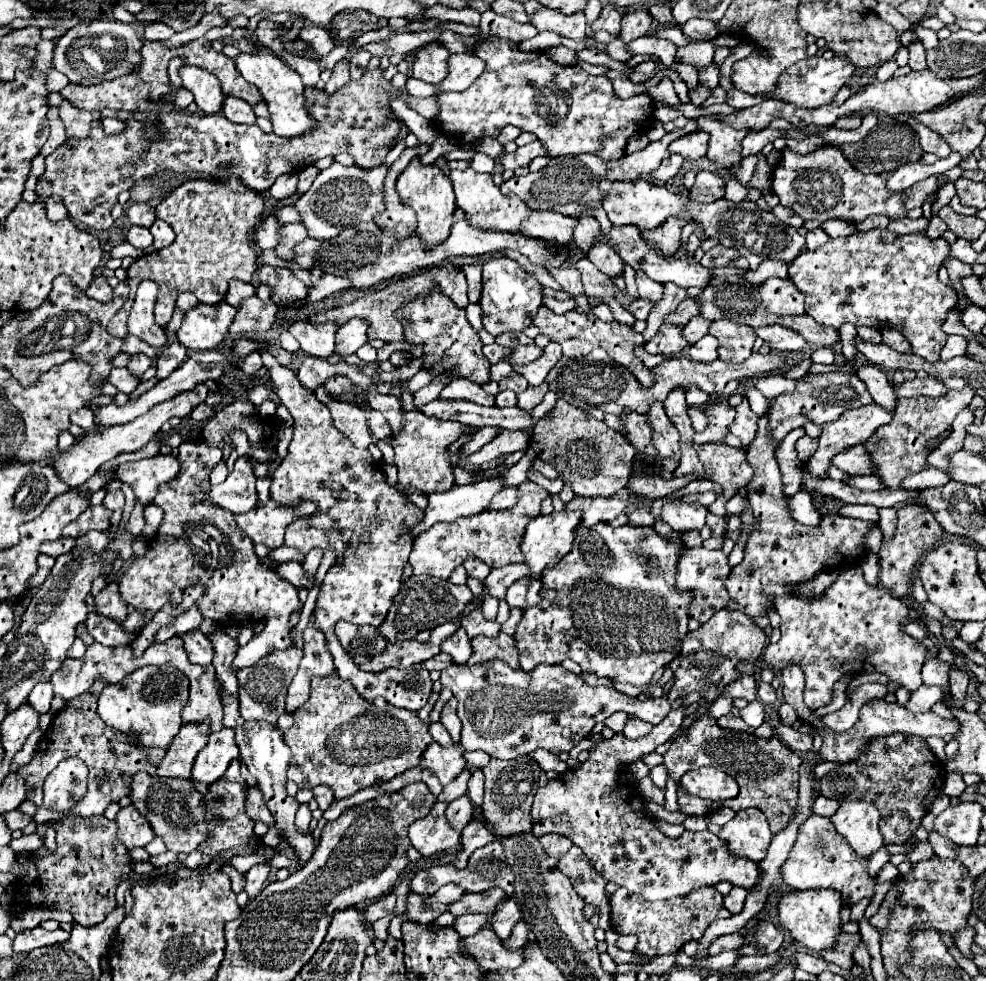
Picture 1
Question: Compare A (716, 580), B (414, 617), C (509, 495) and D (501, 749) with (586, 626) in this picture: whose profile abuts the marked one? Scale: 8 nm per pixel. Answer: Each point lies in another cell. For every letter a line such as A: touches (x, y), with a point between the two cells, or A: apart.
A: touches (681, 590)
B: apart
C: apart
D: touches (538, 665)

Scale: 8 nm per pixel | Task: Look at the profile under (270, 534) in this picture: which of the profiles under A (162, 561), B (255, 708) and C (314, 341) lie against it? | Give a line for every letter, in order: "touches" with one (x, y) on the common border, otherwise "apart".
A: touches (243, 530)
B: apart
C: apart

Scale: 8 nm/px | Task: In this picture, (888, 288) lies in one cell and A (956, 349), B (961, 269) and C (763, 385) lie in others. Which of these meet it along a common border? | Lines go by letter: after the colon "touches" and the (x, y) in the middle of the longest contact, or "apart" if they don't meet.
A: touches (943, 346)
B: touches (954, 290)
C: apart

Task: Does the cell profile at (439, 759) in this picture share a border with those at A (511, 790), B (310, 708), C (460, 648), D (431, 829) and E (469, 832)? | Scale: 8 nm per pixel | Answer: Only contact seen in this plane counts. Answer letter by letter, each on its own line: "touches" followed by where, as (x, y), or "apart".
A: apart
B: touches (424, 751)
C: apart
D: apart
E: apart

